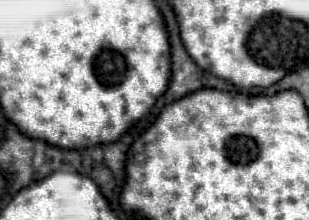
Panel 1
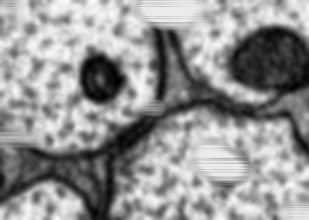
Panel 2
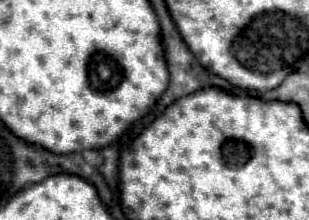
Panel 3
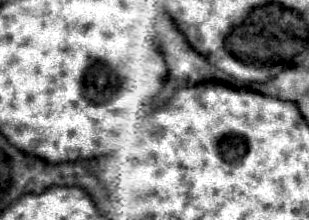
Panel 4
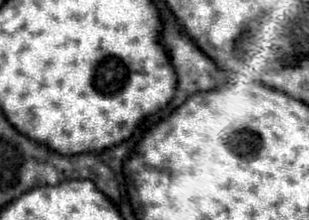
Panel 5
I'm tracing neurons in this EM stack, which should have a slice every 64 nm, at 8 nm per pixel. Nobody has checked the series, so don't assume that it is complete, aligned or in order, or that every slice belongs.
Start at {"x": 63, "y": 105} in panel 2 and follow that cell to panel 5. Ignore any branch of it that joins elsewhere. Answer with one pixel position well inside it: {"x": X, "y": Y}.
{"x": 76, "y": 64}

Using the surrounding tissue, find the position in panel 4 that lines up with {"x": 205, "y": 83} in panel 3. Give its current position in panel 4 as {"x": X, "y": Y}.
{"x": 206, "y": 76}

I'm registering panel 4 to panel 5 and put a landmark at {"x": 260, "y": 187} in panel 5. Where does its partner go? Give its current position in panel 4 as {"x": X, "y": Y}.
{"x": 244, "y": 193}

